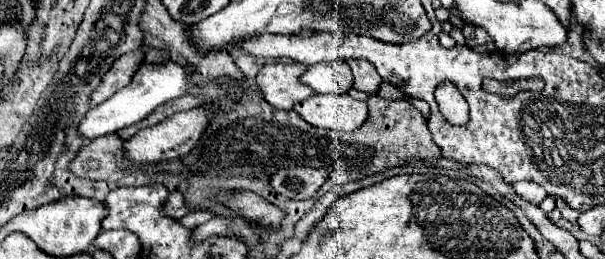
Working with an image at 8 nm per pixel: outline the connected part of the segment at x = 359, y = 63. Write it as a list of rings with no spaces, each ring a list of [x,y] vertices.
[[[351,60],[349,66],[351,66],[353,76],[355,76],[353,88],[365,92],[367,96],[379,94],[379,88],[381,88],[383,80],[381,80],[381,76],[375,72],[375,68],[367,60]]]

